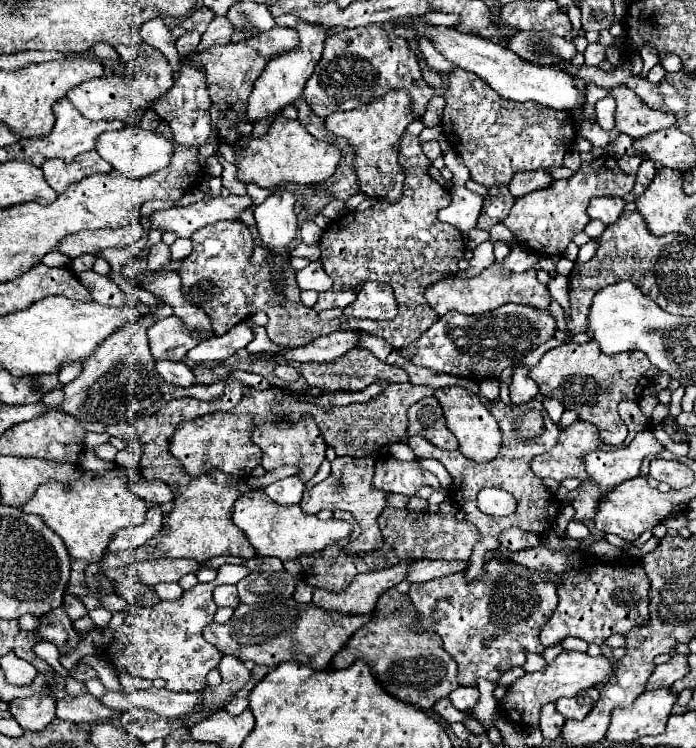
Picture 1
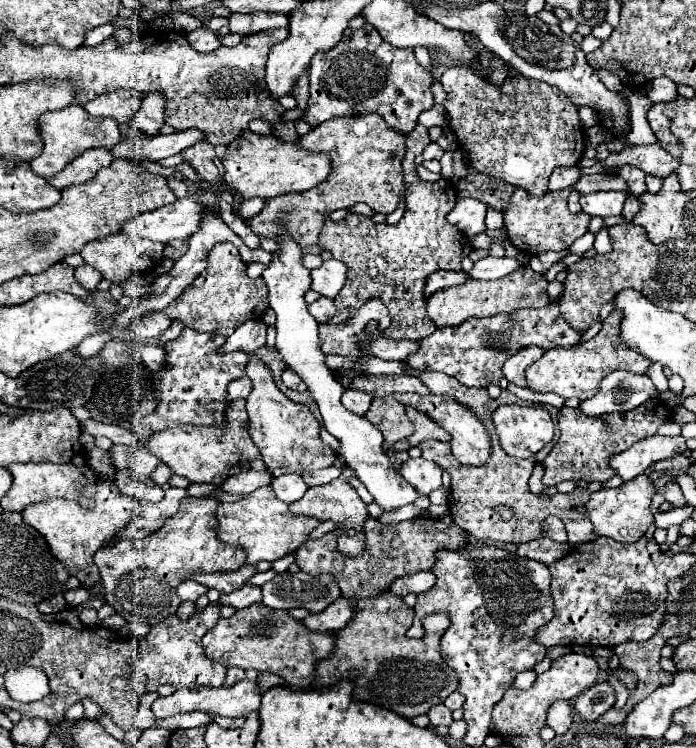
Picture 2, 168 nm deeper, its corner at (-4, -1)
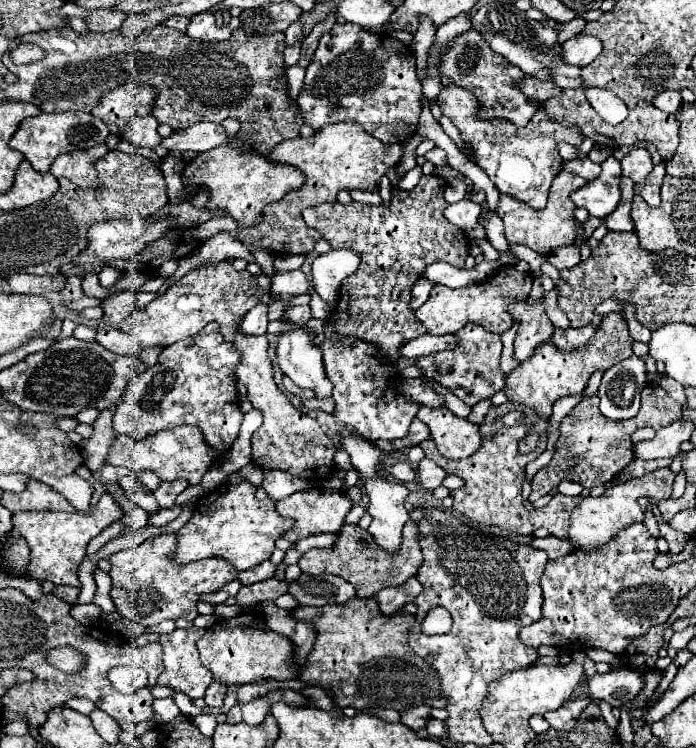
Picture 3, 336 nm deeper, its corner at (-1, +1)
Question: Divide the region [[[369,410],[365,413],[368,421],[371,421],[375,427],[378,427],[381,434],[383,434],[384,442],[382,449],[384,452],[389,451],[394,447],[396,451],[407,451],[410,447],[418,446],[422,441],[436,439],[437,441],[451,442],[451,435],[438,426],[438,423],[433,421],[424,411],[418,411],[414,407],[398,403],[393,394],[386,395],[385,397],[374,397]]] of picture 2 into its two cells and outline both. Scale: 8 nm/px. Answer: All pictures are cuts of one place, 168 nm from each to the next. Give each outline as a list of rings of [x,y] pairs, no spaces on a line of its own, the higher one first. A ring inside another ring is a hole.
[[[393,394],[385,397],[375,396],[372,401],[365,417],[383,434],[382,449],[386,452],[394,447],[394,443],[413,434],[413,422],[407,417],[407,406],[398,403]]]
[[[407,406],[407,417],[413,422],[414,432],[410,437],[401,439],[394,443],[396,451],[407,451],[410,447],[418,446],[422,441],[436,439],[437,441],[451,442],[451,435],[438,426],[438,423],[433,421],[424,411],[418,411],[414,407]]]

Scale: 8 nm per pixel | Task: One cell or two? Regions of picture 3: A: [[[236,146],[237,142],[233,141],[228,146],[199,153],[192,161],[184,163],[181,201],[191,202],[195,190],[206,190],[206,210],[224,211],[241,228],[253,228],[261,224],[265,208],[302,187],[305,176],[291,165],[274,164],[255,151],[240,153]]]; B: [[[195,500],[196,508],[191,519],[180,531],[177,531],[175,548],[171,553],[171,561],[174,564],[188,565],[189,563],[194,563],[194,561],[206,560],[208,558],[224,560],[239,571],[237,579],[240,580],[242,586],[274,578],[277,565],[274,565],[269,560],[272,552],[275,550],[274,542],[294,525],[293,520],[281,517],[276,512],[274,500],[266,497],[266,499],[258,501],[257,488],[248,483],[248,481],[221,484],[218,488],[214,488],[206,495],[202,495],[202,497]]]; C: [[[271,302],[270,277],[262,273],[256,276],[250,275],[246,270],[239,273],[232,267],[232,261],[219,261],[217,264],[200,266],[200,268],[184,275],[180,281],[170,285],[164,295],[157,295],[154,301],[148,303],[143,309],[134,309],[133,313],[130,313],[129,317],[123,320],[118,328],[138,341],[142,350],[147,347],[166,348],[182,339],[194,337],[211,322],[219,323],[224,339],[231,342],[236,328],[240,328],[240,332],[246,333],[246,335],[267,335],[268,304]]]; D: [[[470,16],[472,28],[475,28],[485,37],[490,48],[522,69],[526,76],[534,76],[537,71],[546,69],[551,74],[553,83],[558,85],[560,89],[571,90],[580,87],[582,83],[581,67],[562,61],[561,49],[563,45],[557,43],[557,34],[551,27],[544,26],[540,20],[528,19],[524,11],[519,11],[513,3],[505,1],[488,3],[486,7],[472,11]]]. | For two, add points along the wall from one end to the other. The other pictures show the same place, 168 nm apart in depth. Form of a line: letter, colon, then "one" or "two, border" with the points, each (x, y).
A: one
B: two, border (268, 560), (263, 560), (239, 572)
C: two, border (267, 304), (255, 304), (240, 319), (239, 327)
D: one

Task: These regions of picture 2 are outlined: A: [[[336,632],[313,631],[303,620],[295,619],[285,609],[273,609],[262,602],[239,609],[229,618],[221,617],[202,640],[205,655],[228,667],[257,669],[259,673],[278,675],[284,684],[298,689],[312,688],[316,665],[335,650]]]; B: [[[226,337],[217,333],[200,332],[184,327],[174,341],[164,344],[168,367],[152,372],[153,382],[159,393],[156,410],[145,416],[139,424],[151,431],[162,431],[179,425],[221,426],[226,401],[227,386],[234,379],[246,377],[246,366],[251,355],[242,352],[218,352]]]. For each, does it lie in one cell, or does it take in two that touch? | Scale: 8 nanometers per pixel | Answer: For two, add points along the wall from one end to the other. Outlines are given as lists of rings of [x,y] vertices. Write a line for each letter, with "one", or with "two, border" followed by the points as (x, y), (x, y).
A: one
B: one

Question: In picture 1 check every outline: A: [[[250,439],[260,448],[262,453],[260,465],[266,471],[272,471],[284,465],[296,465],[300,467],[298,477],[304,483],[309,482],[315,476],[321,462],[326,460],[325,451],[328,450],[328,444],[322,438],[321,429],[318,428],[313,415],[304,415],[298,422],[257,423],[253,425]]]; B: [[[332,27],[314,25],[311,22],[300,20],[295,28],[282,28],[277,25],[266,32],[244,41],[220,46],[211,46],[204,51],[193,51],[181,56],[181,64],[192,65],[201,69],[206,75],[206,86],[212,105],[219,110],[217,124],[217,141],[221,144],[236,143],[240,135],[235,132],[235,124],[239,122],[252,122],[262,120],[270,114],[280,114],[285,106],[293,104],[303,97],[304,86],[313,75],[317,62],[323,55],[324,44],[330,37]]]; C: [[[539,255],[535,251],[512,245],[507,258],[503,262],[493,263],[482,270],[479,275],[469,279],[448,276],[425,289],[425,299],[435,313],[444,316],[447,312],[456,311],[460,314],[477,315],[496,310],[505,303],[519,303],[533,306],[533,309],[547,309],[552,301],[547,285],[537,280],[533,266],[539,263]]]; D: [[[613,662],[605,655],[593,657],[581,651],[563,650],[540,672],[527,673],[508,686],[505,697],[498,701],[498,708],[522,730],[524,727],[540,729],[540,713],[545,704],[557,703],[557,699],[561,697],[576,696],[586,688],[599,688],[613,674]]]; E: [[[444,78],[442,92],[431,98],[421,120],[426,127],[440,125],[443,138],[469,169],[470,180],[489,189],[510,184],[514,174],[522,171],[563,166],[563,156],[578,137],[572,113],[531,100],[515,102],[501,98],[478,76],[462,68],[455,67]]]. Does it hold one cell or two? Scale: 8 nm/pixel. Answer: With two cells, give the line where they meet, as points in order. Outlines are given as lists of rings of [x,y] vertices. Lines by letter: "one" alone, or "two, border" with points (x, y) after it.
A: one
B: two, border (294, 28), (298, 36), (295, 47), (277, 53), (253, 82), (245, 107), (250, 121)
C: two, border (501, 263), (500, 265), (504, 269), (514, 272), (532, 268)
D: one
E: two, border (442, 91), (445, 103), (439, 120), (440, 124)

